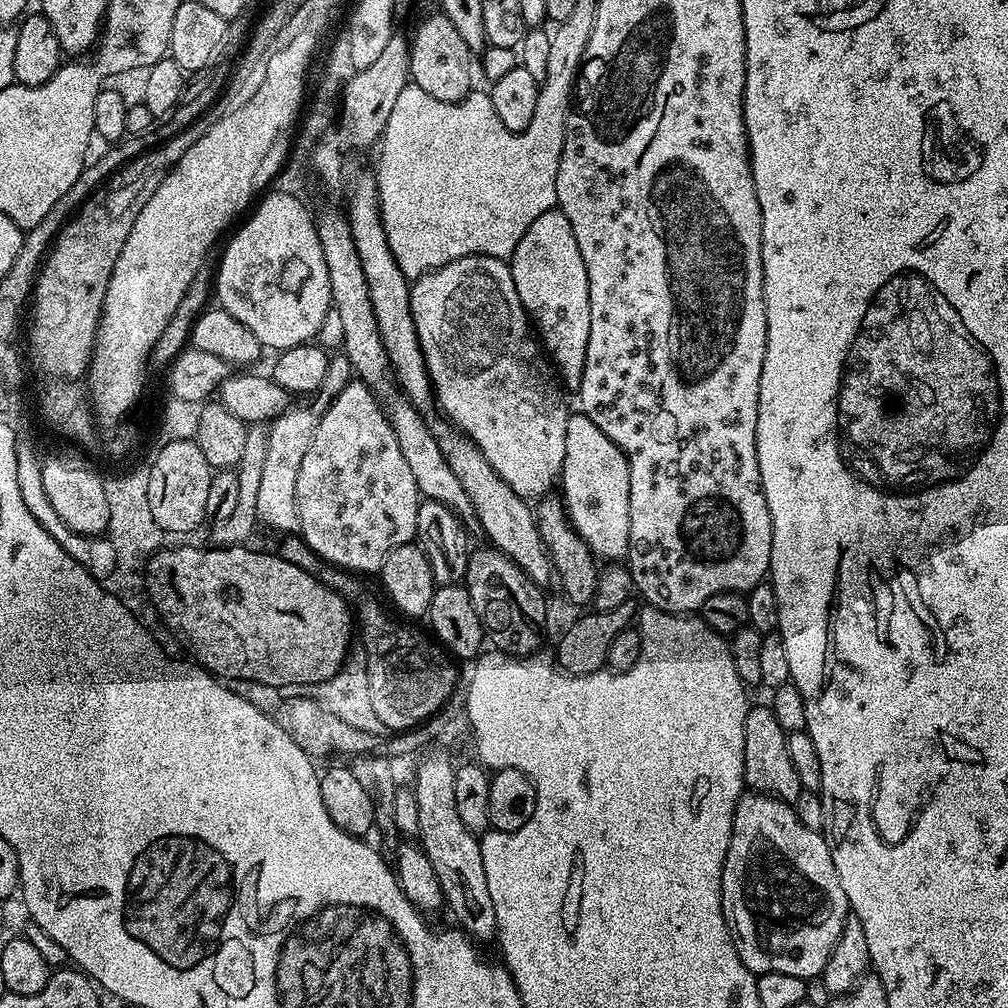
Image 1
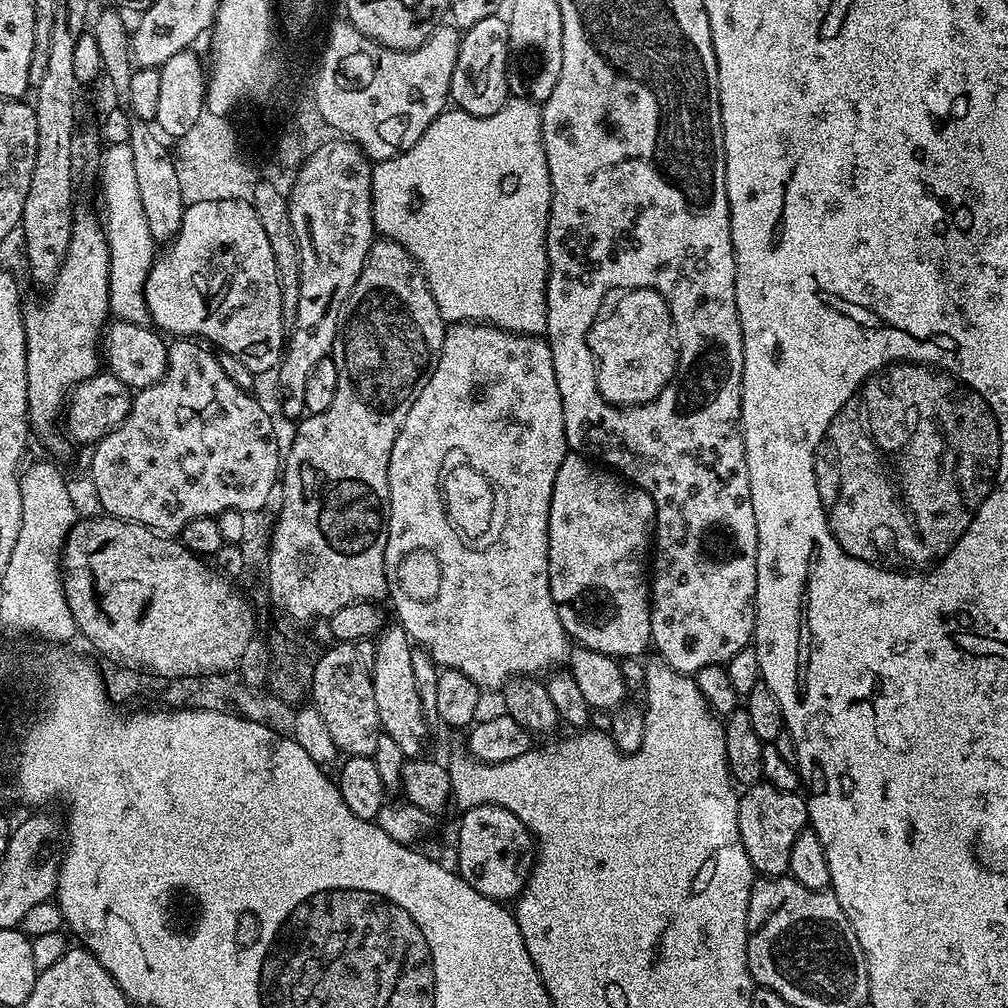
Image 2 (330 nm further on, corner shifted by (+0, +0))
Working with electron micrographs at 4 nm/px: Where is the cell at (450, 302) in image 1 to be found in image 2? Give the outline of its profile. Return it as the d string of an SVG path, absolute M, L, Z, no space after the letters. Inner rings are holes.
M456 322L445 327L438 366L434 374L430 374L430 382L426 382L422 394L414 398L414 406L410 406L410 414L406 414L406 422L402 422L402 430L398 430L398 438L390 454L388 537L384 555L387 599L392 600L395 619L406 630L413 645L428 652L441 669L453 668L466 674L466 678L470 678L482 690L503 689L513 678L532 678L540 674L536 672L547 673L568 659L570 637L558 618L558 610L550 594L548 527L554 478L558 474L558 466L562 466L569 452L562 414L562 394L558 394L558 378L554 378L554 358L550 354L547 339L519 336L505 328L495 328L493 324Z

